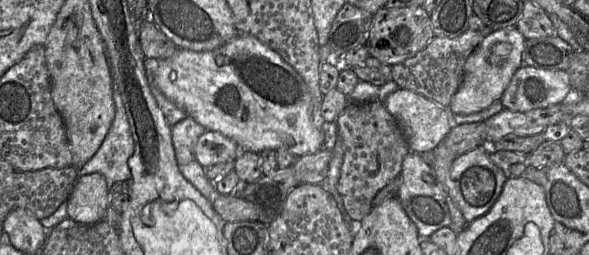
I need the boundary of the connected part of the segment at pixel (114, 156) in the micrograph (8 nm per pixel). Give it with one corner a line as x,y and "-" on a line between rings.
106,55
106,62
112,78
113,101
115,116
110,129
96,154
78,169
78,176
92,173
102,174
107,182
108,205
112,204
113,194
109,189
116,182
124,182
132,177
128,160
134,153
134,141
126,110
115,81
115,71
110,56

